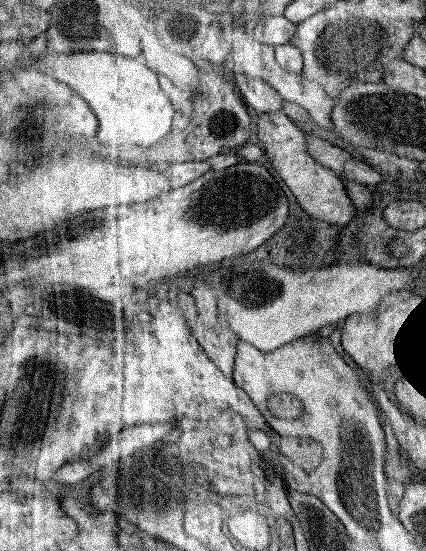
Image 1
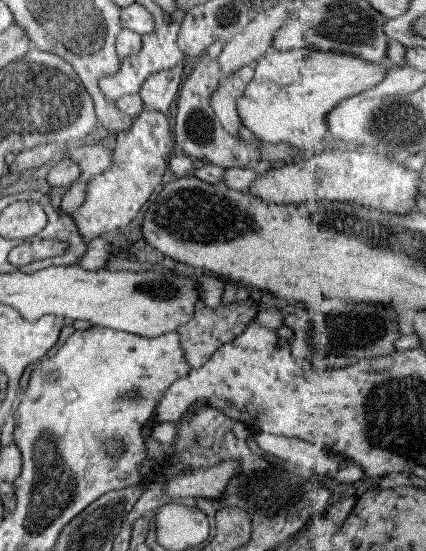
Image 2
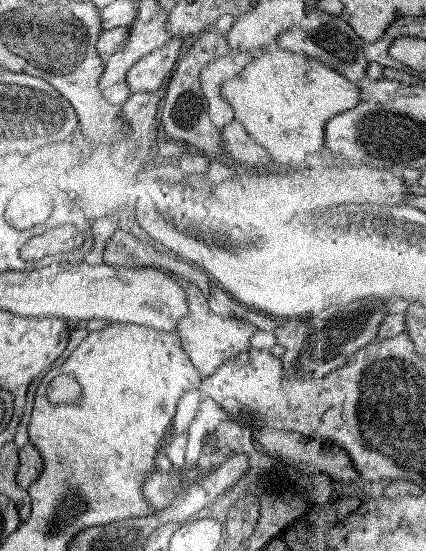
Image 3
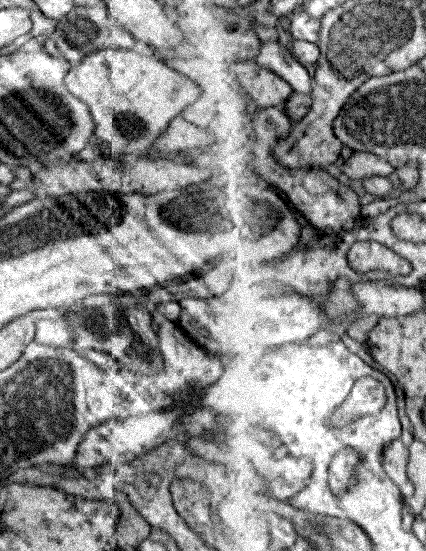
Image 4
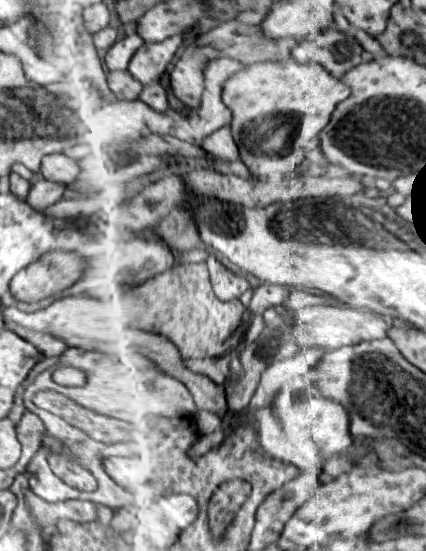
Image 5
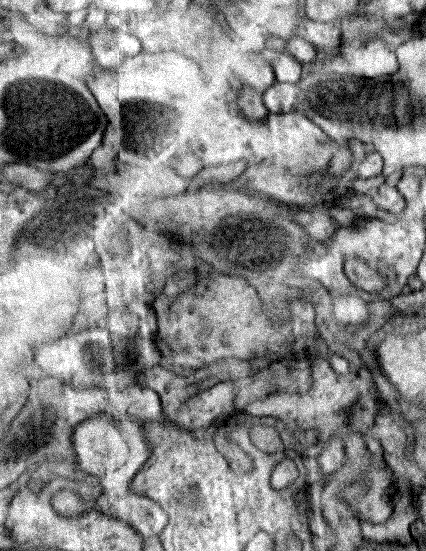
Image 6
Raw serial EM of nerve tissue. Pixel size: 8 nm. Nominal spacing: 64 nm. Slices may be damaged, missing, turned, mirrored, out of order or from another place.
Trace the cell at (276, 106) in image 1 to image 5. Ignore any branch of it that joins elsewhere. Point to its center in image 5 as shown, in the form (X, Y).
(152, 60)

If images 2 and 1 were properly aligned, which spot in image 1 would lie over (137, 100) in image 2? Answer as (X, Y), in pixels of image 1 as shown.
(285, 103)

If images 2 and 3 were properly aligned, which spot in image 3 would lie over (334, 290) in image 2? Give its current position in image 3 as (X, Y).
(337, 288)

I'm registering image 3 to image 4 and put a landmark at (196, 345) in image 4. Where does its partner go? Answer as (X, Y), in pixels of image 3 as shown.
(237, 368)

